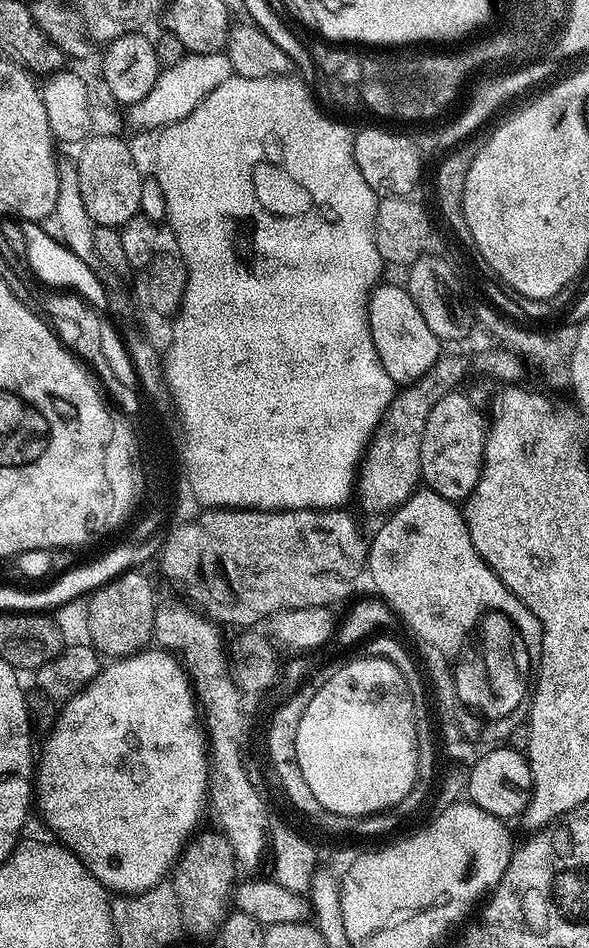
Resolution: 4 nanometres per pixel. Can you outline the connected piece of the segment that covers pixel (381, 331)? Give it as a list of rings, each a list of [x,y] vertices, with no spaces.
[[[381,283],[368,299],[368,325],[378,350],[378,358],[392,383],[407,386],[421,380],[441,359],[442,341],[426,326],[422,312],[407,289],[400,284]]]

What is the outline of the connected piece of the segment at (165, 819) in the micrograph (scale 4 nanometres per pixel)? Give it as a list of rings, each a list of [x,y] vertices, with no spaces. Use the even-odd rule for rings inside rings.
[[[141,650],[136,653],[135,656],[125,656],[123,658],[116,658],[111,661],[112,664],[105,667],[100,673],[97,674],[95,678],[92,679],[90,683],[88,683],[85,688],[79,692],[77,696],[73,696],[71,700],[67,701],[63,705],[64,708],[60,712],[60,717],[55,720],[51,725],[52,733],[49,734],[48,737],[44,740],[44,749],[39,749],[38,752],[38,763],[34,768],[34,804],[38,809],[41,808],[44,811],[44,820],[46,823],[52,827],[52,832],[57,841],[63,844],[64,847],[70,849],[75,856],[77,856],[82,862],[82,866],[86,866],[86,870],[90,873],[97,882],[99,882],[105,890],[112,894],[139,894],[151,891],[153,887],[159,884],[161,881],[165,879],[173,871],[174,865],[177,860],[180,859],[187,843],[192,839],[194,833],[201,827],[200,819],[203,818],[204,812],[206,816],[206,805],[210,800],[210,748],[206,743],[206,732],[203,727],[200,728],[196,725],[196,708],[198,712],[198,700],[195,695],[190,691],[190,684],[184,681],[184,676],[180,673],[182,671],[181,665],[176,665],[172,658],[174,658],[173,653],[168,650],[155,650],[156,652],[152,652],[153,650]]]

